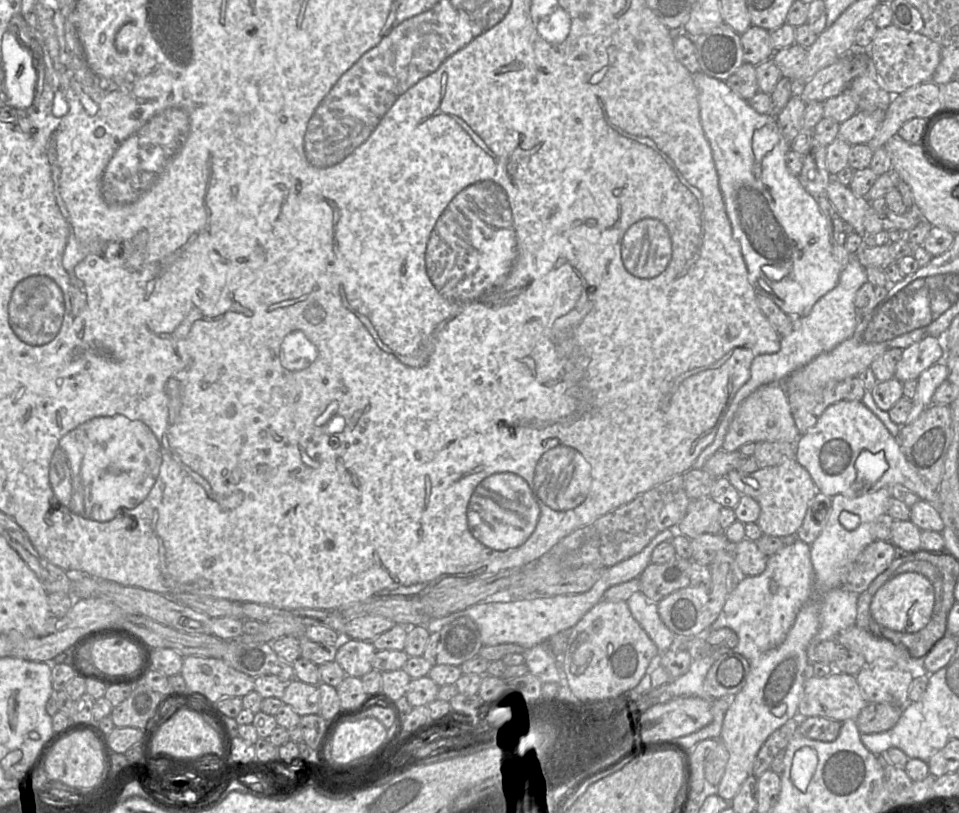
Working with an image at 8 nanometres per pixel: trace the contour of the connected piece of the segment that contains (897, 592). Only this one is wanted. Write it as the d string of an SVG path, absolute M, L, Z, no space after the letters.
M915 572L901 573L891 577L874 594L870 614L880 625L902 633L915 633L924 628L931 619L935 604L935 591L927 577Z

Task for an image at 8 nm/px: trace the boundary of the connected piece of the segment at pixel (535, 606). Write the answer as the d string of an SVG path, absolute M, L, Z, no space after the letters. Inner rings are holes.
M665 529L657 534L639 553L605 569L600 579L584 593L533 595L529 598L516 598L510 602L479 602L464 610L435 618L426 625L426 628L429 633L435 633L456 618L468 616L477 625L483 646L512 643L521 645L524 649L530 649L545 642L552 635L563 630L571 630L593 606L603 599L603 594L610 587L638 578L651 563L654 548L663 541L671 540L675 532L677 532L676 529Z

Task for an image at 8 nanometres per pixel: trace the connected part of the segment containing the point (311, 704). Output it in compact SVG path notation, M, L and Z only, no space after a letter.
M292 679L287 682L283 704L289 705L300 717L320 714L320 694L317 685Z

